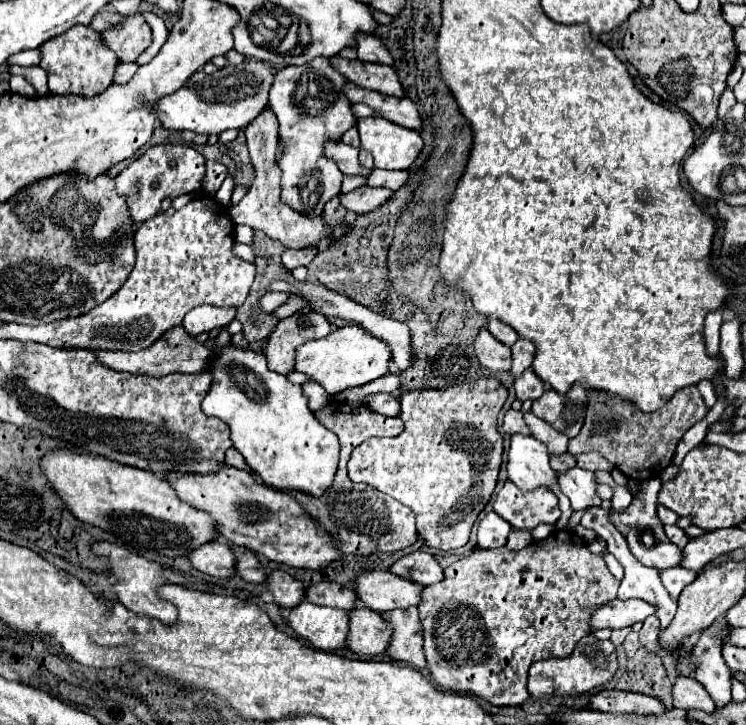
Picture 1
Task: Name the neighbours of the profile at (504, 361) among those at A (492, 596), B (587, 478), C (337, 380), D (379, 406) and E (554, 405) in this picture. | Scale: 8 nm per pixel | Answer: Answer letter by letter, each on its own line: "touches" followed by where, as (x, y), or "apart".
A: apart
B: apart
C: apart
D: apart
E: apart

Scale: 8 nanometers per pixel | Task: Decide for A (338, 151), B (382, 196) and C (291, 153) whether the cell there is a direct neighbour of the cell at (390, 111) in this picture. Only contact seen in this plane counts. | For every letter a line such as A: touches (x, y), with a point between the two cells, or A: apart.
A: apart
B: apart
C: touches (345, 93)

